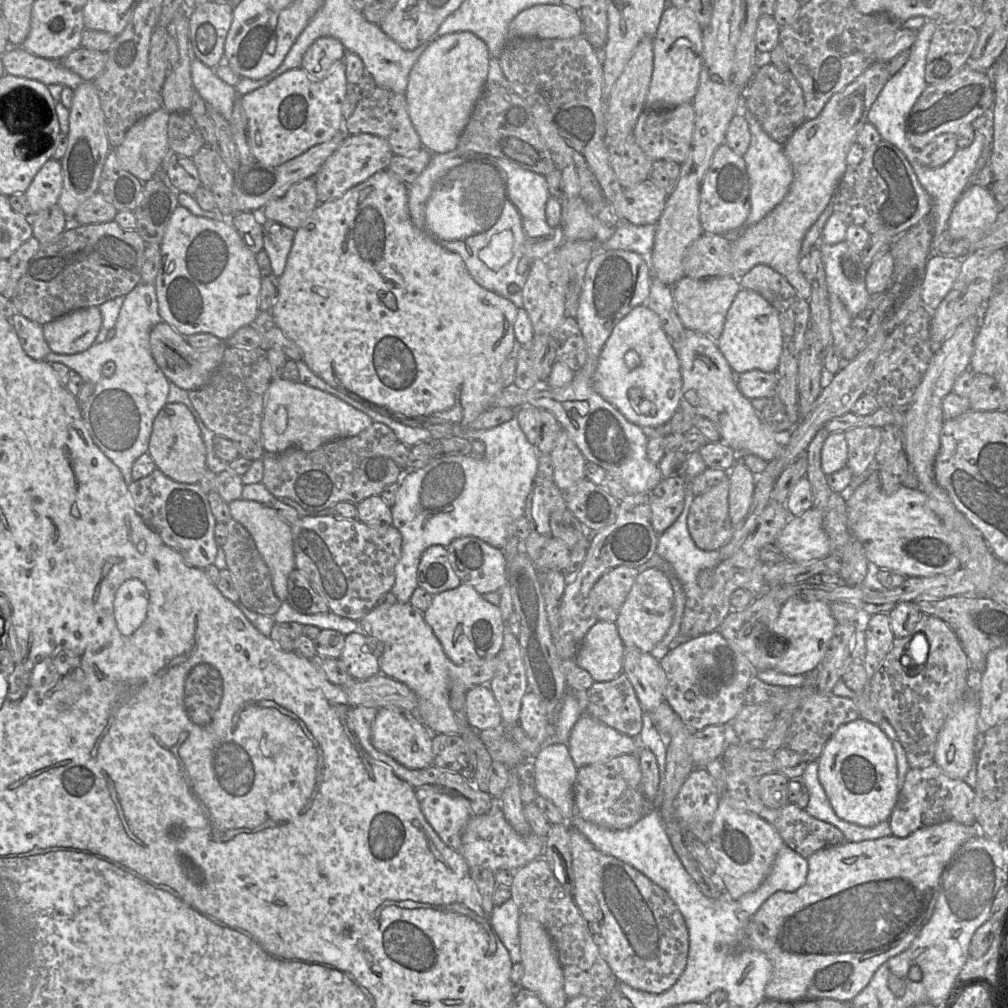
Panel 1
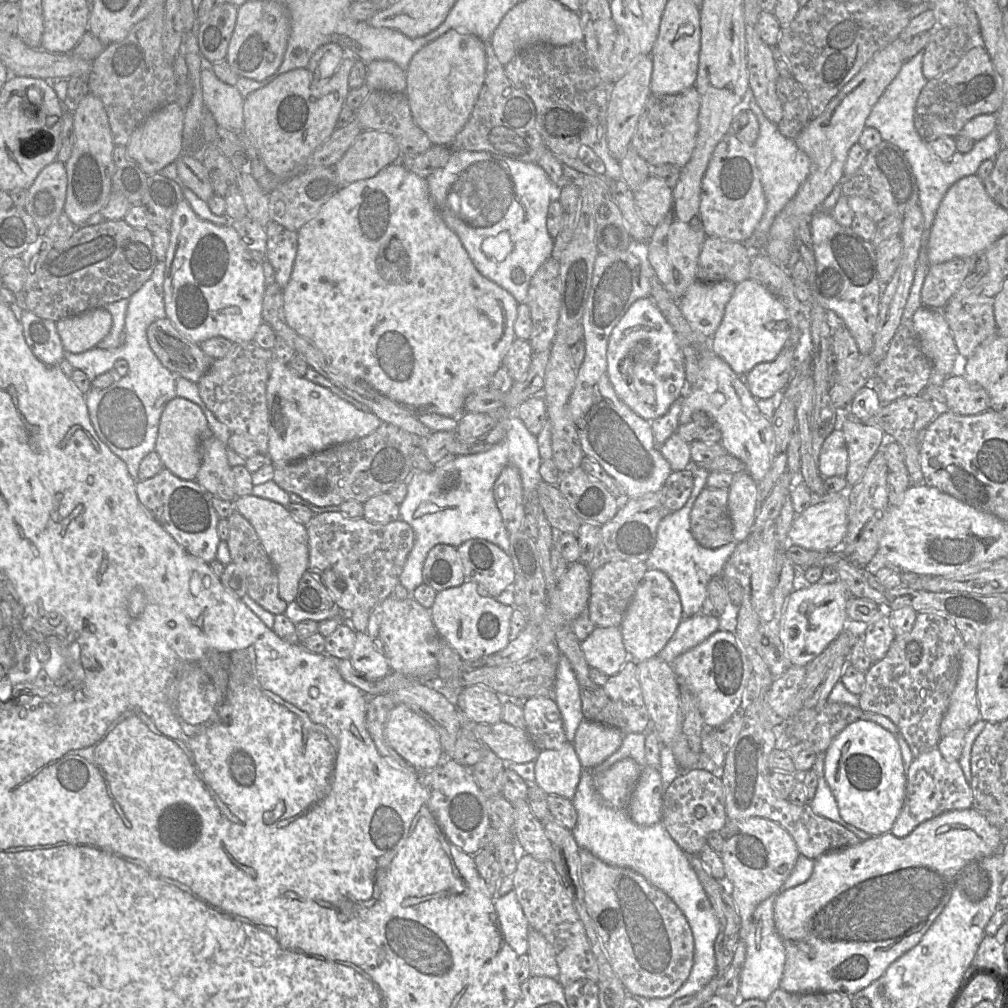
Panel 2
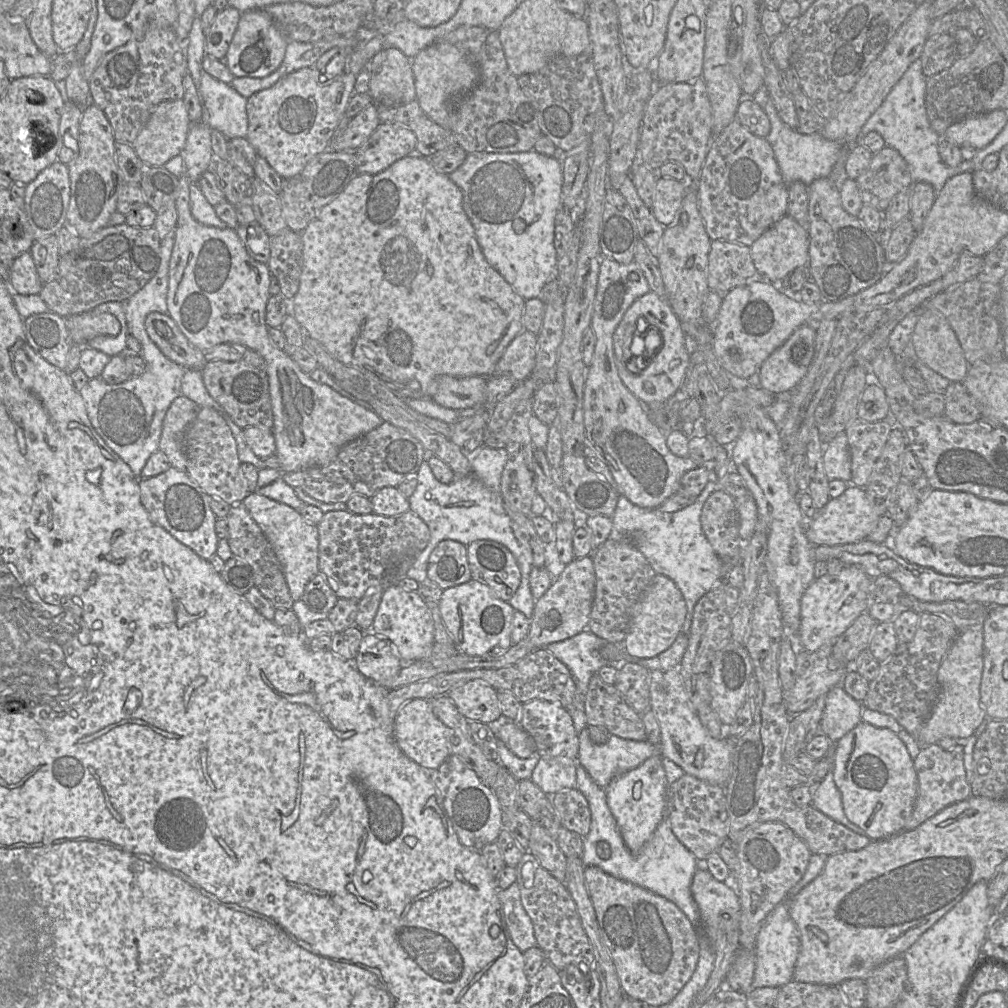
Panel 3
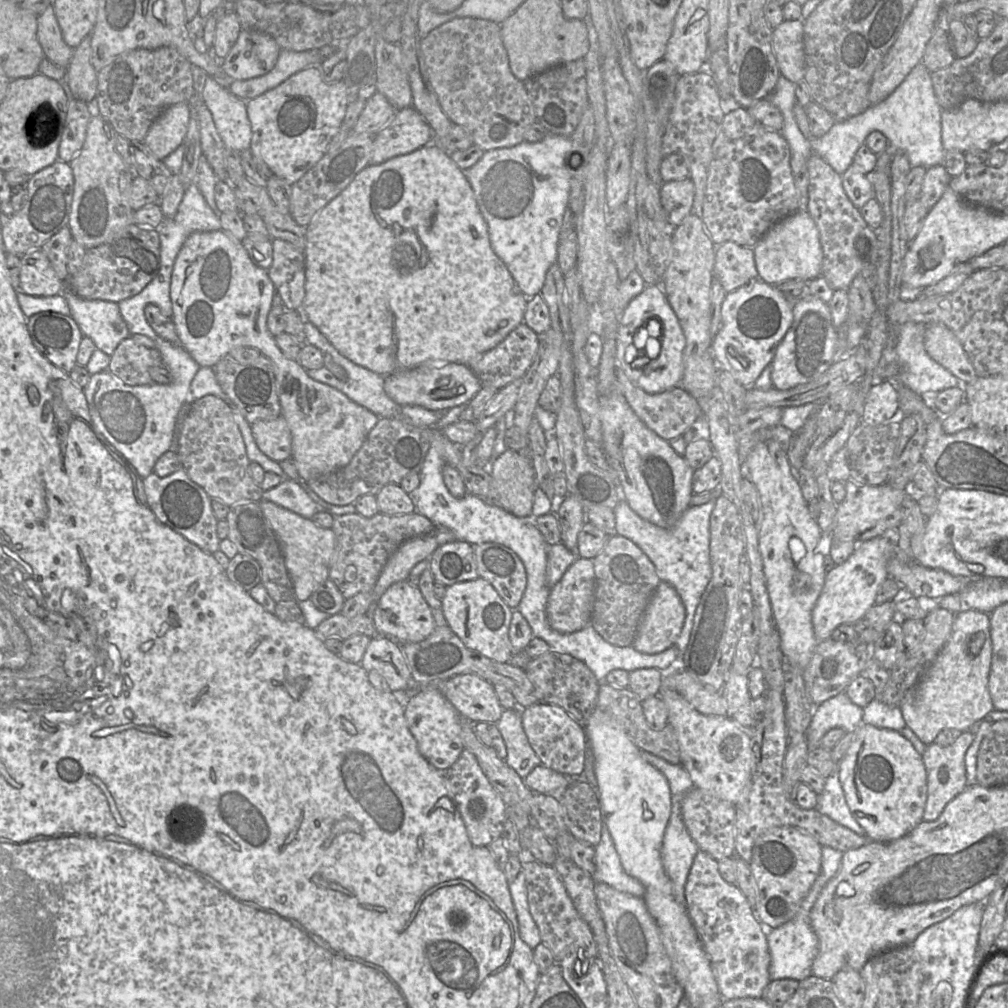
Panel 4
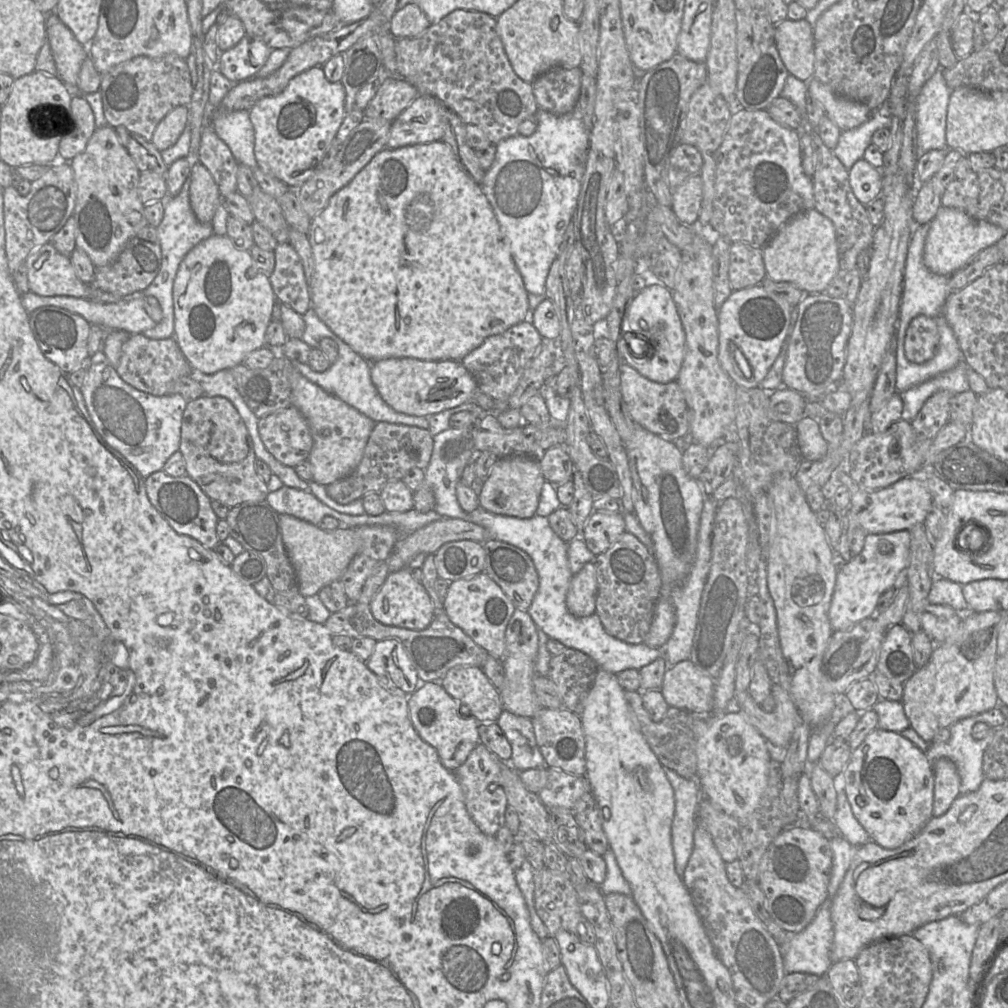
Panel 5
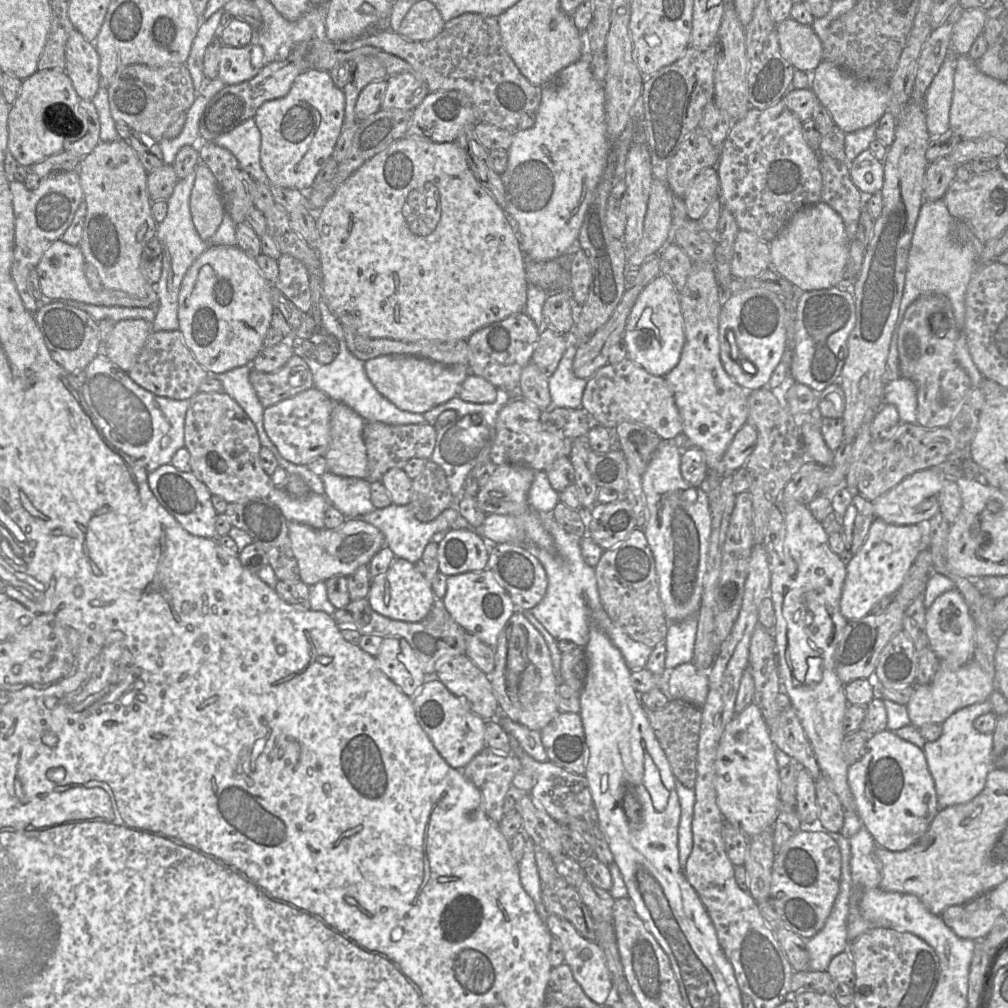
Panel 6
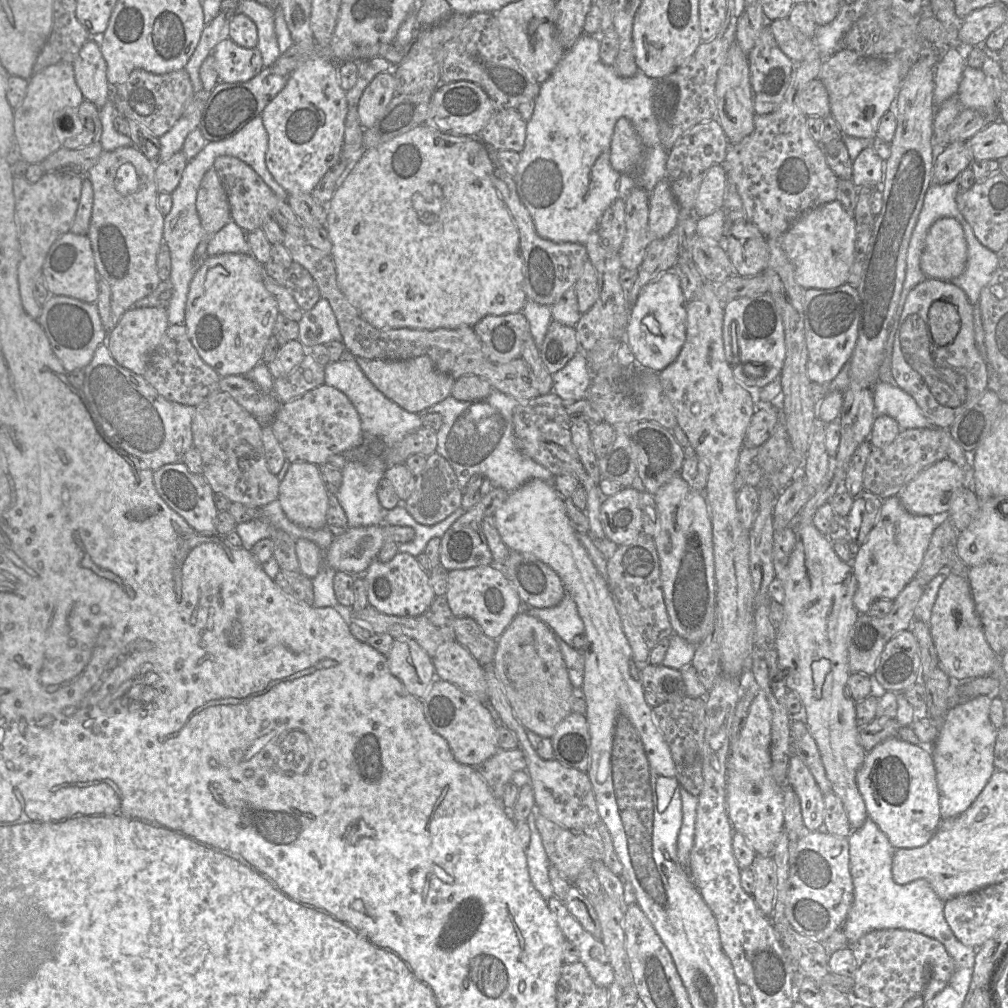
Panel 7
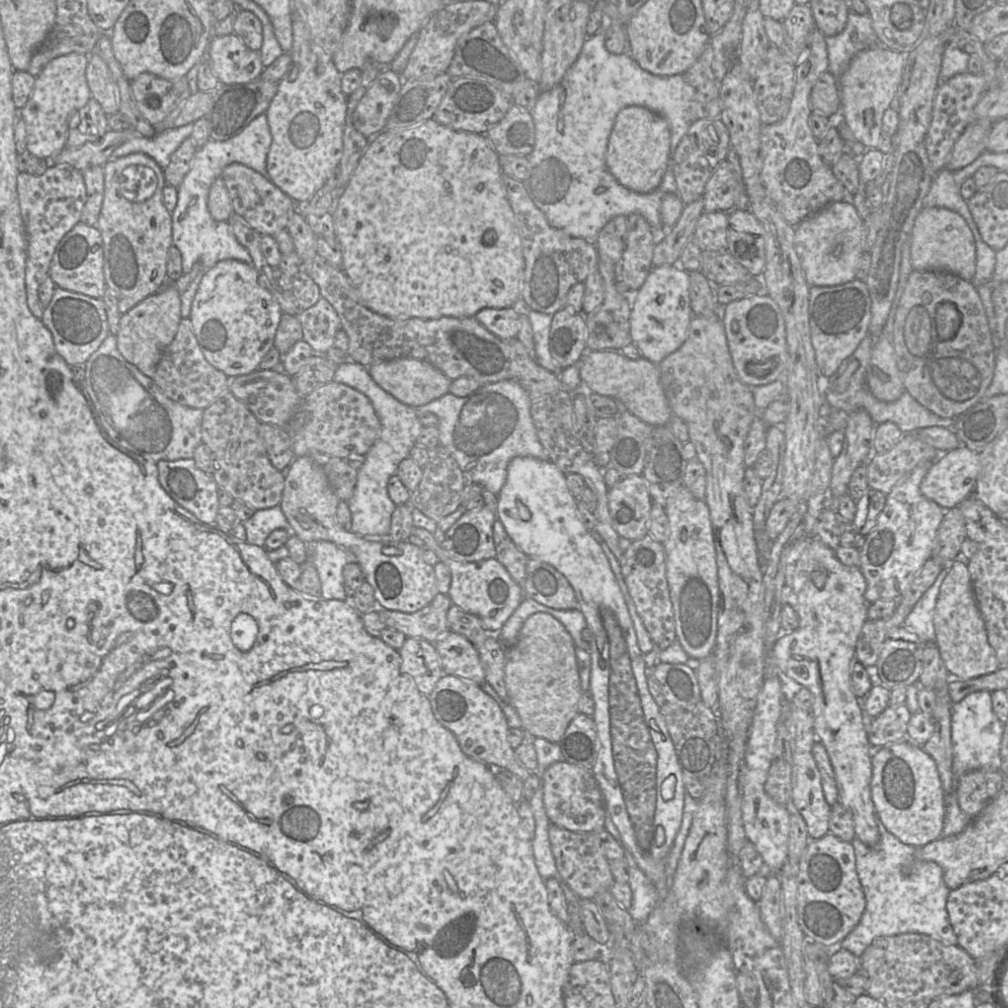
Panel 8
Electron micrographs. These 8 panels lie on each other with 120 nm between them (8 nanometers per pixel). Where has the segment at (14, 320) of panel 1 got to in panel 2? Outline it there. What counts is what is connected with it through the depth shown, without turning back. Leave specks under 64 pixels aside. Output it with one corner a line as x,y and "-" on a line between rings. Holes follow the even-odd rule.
18,310
18,315
25,341
33,354
48,366
58,366
65,356
65,350
56,322
27,310

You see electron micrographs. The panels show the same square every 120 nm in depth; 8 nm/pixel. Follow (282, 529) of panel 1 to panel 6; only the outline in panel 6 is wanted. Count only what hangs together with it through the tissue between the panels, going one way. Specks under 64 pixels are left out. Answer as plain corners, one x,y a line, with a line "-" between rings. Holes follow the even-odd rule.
346,519
336,529
316,529
298,522
287,522
293,554
300,571
300,580
308,586
325,582
333,576
348,577
360,566
368,565
385,546
385,537
375,526
361,519

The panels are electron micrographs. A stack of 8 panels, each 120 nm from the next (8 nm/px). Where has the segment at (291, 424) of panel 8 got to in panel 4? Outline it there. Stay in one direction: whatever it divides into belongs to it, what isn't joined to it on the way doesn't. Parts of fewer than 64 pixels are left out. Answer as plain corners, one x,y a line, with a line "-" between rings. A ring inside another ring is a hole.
285,418
260,420
251,424
251,430
259,449
270,459
281,462
292,456
292,435

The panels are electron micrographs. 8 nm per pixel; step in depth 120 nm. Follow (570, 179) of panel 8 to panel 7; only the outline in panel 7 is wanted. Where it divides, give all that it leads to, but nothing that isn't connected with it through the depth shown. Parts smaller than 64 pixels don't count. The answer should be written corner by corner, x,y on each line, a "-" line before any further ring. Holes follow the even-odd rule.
582,34
574,46
565,53
549,78
540,84
540,90
535,98
535,106
532,117
526,124
526,139
523,150
519,153
520,160
517,165
516,174
513,179
516,182
517,192
523,205
529,211
533,220
537,234
544,239
556,243
580,243
585,244
593,230
598,230
598,224
605,210
619,198
624,198
636,187
641,187
650,193
658,182
666,179
666,162
668,151
662,146
658,137
658,125
653,111
653,90
656,87
656,80
638,71
629,78
620,77
613,66
605,65
599,56
600,37
596,35
-
621,117
627,118
637,132
643,146
643,156
639,164
629,173
620,174
614,170
610,164
611,140
614,133
616,122

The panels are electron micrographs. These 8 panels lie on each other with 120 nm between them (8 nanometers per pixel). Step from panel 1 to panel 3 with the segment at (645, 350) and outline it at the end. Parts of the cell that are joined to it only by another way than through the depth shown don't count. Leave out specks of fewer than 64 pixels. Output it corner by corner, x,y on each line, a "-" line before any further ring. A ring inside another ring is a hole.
651,290
635,300
624,314
613,335
613,350
620,379
646,408
662,406
673,396
679,389
689,365
689,342
681,327
681,321
667,300
-
642,329
657,330
662,338
662,346
651,357
647,367
639,374
634,374
627,369
627,362
640,358
632,354
630,347
633,336
637,331
642,332

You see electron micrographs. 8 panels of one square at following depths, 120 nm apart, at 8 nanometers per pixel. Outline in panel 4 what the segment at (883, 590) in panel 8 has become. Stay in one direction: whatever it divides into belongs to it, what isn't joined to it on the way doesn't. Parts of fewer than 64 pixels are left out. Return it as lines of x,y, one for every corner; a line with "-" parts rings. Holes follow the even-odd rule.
878,536
857,544
853,554
842,564
827,572
821,594
812,612
814,634
818,642
833,635
842,625
853,625
875,604
879,587
888,578
887,563
897,555
897,545

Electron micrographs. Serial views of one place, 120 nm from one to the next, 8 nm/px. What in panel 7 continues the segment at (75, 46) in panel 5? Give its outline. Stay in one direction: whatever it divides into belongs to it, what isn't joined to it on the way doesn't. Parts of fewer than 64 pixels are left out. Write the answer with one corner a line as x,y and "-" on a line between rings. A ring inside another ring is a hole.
99,38
88,39
72,62
76,84
85,100
100,109
112,95
112,87
107,80
107,65
98,43

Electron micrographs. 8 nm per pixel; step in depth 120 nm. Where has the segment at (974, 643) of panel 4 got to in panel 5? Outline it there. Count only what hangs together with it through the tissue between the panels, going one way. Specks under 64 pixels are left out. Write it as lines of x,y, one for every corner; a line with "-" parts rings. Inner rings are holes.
969,611
960,614
962,621
957,632
944,643
934,644
928,663
917,668
913,675
903,683
902,704
910,726
927,743
931,743
941,728
950,728
957,721
973,716
1000,705
994,685
998,624
1002,613
999,611

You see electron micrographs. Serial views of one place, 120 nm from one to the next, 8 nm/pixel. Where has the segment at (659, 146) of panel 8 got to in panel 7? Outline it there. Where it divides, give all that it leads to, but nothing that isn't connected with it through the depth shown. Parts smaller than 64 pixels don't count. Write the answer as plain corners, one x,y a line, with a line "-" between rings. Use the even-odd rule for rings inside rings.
621,117
616,122
611,140
610,164
620,174
629,173
641,161
643,146
631,122

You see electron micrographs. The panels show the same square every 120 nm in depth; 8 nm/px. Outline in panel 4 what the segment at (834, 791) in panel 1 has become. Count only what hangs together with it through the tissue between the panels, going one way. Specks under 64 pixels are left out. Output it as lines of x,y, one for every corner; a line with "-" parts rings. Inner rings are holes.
863,723
838,770
846,803
853,818
866,831
868,840
895,841
923,821
927,772
922,755
901,732

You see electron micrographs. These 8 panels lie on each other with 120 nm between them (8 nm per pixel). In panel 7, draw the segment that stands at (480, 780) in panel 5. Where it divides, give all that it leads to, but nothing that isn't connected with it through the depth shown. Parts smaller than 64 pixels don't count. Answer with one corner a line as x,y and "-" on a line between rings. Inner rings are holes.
521,749
498,750
493,756
473,767
484,779
494,797
502,802
505,785
513,773
526,770
526,760

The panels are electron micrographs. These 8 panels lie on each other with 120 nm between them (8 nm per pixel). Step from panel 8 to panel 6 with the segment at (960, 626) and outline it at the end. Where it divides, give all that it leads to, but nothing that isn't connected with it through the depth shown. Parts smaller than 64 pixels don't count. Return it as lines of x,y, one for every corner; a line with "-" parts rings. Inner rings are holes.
957,588
938,596
926,610
926,633
930,647
950,669
958,669
974,658
976,648
975,624
968,606

